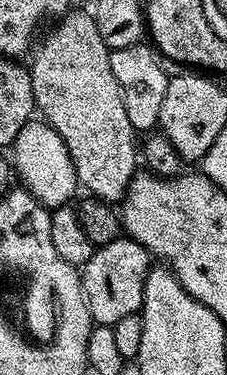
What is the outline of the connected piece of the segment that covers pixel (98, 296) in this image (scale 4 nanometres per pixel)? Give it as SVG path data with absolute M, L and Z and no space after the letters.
M120 237L103 246L96 246L93 257L83 264L83 295L92 320L99 325L113 325L121 317L137 315L143 309L143 294L153 257L136 239Z

